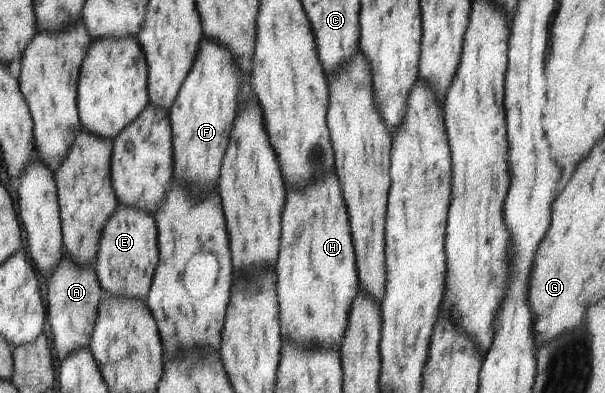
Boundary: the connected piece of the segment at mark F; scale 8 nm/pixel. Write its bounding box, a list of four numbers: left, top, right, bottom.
[170,38,244,190]

